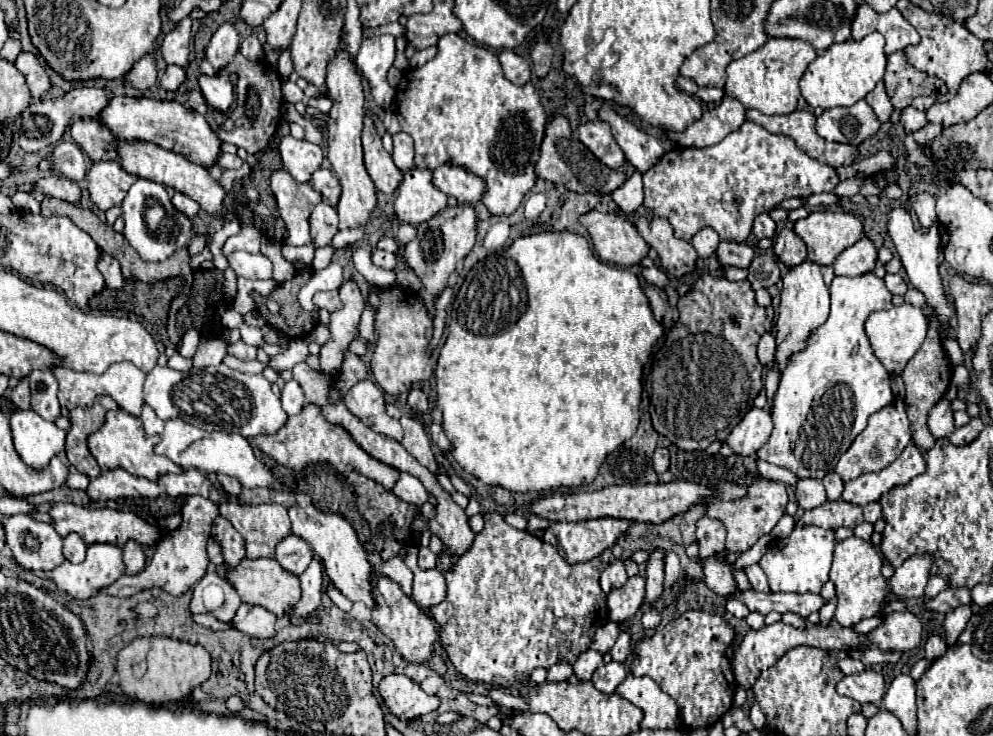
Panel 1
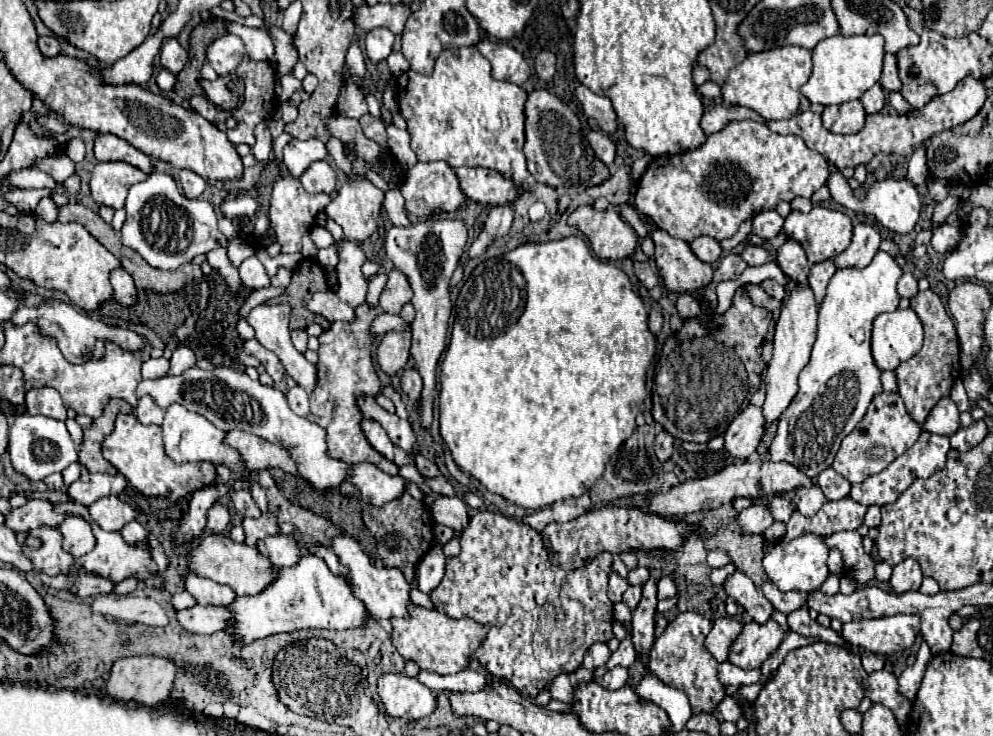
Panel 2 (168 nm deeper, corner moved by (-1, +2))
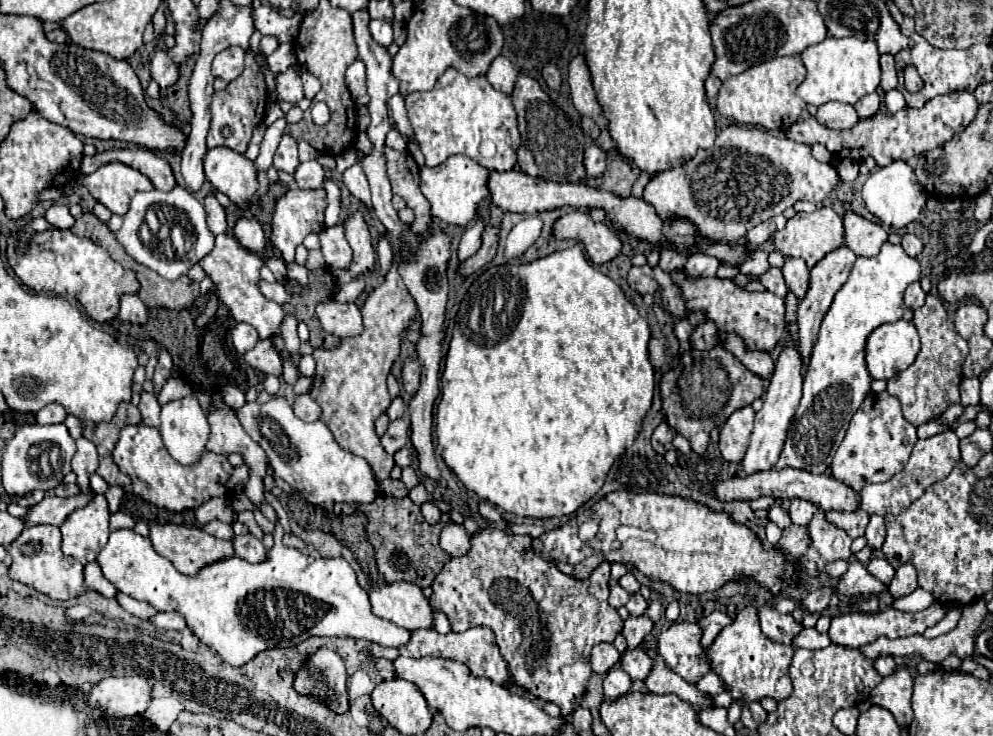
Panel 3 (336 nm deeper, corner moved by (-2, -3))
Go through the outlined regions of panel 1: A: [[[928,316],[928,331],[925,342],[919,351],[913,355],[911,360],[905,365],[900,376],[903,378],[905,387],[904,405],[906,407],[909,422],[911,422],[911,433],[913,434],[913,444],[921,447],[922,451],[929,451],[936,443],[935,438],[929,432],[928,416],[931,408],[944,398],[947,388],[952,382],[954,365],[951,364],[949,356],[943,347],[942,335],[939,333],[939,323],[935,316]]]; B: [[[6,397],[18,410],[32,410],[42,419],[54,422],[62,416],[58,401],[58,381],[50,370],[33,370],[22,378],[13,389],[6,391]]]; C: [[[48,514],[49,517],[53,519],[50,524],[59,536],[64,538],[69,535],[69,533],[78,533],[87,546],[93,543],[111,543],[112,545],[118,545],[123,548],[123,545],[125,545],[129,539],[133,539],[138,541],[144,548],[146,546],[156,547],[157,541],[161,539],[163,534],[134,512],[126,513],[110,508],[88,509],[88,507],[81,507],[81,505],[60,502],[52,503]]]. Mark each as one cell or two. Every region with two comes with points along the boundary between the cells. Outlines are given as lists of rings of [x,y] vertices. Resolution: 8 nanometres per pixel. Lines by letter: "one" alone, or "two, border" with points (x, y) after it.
A: one
B: two, border (29, 376), (29, 405), (31, 409)
C: one

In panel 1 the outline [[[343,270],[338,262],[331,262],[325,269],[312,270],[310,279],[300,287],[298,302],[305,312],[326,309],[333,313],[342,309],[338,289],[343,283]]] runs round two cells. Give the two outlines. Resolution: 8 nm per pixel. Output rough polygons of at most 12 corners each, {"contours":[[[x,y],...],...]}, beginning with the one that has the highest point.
{"contours":[[[338,262],[312,270],[300,287],[298,302],[305,312],[316,311],[312,297],[338,290],[343,270]],[[338,290],[315,293],[316,310],[333,313],[342,309]]]}

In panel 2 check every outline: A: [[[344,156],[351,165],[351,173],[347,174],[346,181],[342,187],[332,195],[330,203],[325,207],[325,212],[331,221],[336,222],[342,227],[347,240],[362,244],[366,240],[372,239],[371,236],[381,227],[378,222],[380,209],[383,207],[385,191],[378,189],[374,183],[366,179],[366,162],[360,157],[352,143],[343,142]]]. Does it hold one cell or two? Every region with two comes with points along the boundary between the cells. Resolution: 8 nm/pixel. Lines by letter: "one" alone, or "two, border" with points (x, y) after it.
A: one

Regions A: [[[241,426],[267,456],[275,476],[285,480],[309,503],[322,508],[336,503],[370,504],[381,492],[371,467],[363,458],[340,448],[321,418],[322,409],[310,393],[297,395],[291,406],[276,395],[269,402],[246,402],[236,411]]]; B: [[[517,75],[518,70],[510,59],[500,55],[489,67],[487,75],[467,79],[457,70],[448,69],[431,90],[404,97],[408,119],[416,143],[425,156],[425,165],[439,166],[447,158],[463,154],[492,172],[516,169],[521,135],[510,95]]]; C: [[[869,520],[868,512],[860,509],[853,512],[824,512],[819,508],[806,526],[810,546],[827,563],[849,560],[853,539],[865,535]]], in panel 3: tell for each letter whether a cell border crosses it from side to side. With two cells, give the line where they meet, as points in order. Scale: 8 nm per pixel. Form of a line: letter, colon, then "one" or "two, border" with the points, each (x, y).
A: two, border (292, 406), (293, 412), (305, 421), (319, 419)
B: two, border (486, 75), (486, 79), (496, 89), (509, 95)
C: two, border (826, 512), (825, 517), (840, 527), (852, 539)

